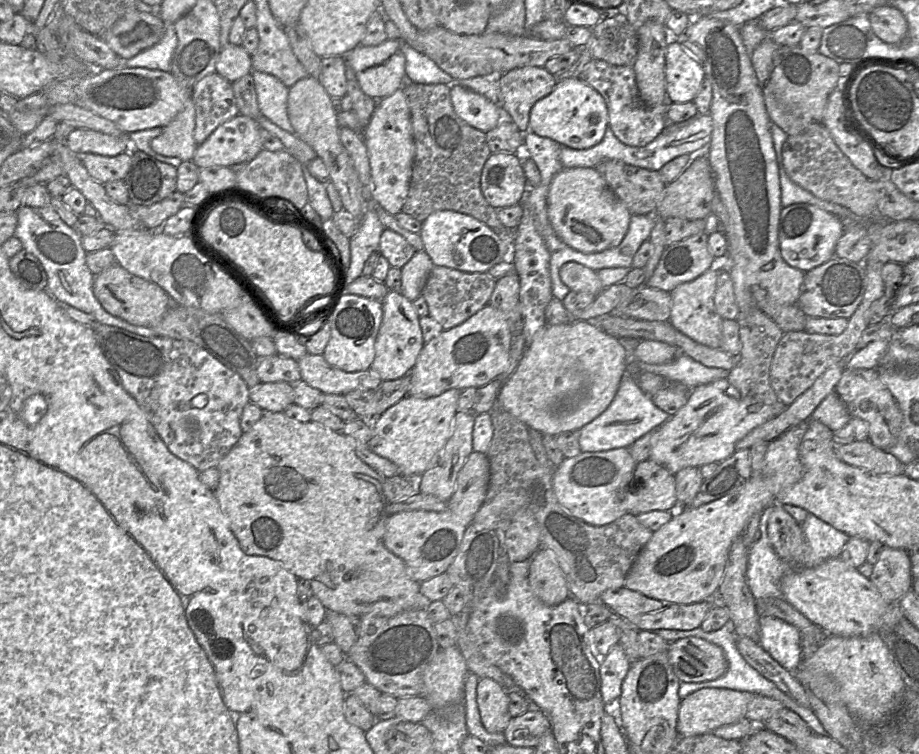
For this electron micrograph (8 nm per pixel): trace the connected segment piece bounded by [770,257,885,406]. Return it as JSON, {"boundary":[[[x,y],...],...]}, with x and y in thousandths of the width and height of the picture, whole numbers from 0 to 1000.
{"boundary":[[[942,341],[939,350],[942,363],[942,385],[938,401],[924,422],[923,434],[916,443],[896,444],[864,439],[853,442],[848,452],[838,488],[838,507],[847,531],[854,538],[863,536],[901,488],[912,483],[930,466],[939,439],[945,434],[943,414],[949,402],[958,397],[963,386],[963,377],[960,370],[962,349]]]}

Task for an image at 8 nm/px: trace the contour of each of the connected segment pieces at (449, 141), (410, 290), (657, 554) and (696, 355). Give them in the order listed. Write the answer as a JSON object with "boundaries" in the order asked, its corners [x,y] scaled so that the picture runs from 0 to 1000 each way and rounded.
{"boundaries":[[[[442,109],[436,118],[446,146],[452,188],[448,235],[436,281],[460,294],[473,280],[490,279],[513,285],[535,305],[552,304],[523,253],[524,224],[534,204],[529,178],[496,151],[489,113]]],[[[462,332],[453,333],[436,357],[436,390],[448,401],[458,393],[471,354]]],[[[908,517],[886,544],[880,557],[857,569],[836,588],[829,622],[818,626],[817,633],[807,646],[793,656],[761,672],[738,674],[727,694],[711,706],[708,715],[697,729],[684,756],[679,779],[709,794],[738,801],[761,800],[778,792],[781,788],[795,723],[805,712],[812,692],[817,684],[829,679],[834,672],[845,666],[845,659],[852,650],[860,647],[873,634],[875,619],[871,609],[869,593],[879,569],[880,560],[882,557],[891,558],[905,573],[910,573],[919,566],[925,554],[926,550],[919,536]]],[[[736,436],[733,456],[740,467],[746,469],[766,485],[786,488],[794,492],[804,481],[804,472],[799,472],[786,462],[774,462],[748,447]]]]}

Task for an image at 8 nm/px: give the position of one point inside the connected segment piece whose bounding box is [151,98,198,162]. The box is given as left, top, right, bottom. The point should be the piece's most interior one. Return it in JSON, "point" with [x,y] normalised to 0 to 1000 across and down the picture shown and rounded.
{"point":[193,186]}

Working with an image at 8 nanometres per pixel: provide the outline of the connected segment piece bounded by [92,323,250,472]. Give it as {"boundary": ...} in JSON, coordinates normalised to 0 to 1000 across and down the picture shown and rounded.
{"boundary":[[[111,428],[100,436],[111,469],[128,495],[135,516],[157,544],[183,597],[215,626],[237,618],[264,574],[261,554],[272,532],[272,515],[267,505],[210,454],[180,446],[158,447]]]}

